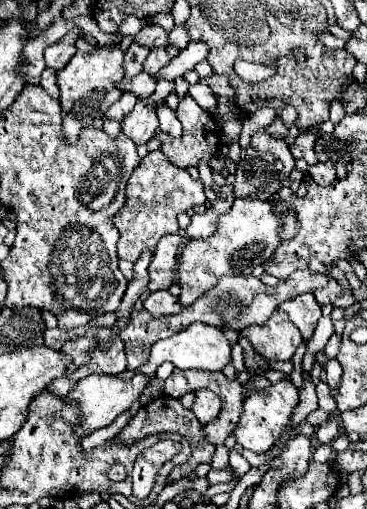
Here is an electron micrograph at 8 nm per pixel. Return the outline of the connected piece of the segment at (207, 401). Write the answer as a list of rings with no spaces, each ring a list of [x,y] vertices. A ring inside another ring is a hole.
[[[198,389],[196,391],[196,401],[192,405],[192,411],[194,411],[196,419],[202,425],[210,423],[220,413],[220,397],[214,391],[210,391],[210,389]]]

